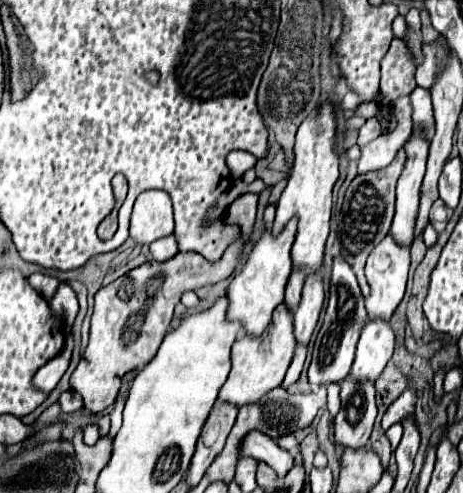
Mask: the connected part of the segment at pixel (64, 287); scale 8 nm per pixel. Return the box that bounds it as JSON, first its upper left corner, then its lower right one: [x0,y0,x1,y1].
[50,282,79,329]

